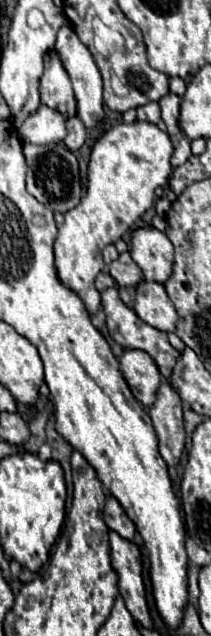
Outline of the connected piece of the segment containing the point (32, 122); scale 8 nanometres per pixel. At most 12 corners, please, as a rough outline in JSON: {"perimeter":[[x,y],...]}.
{"perimeter":[[40,105],[18,129],[24,143],[60,143],[66,135],[60,111]]}

